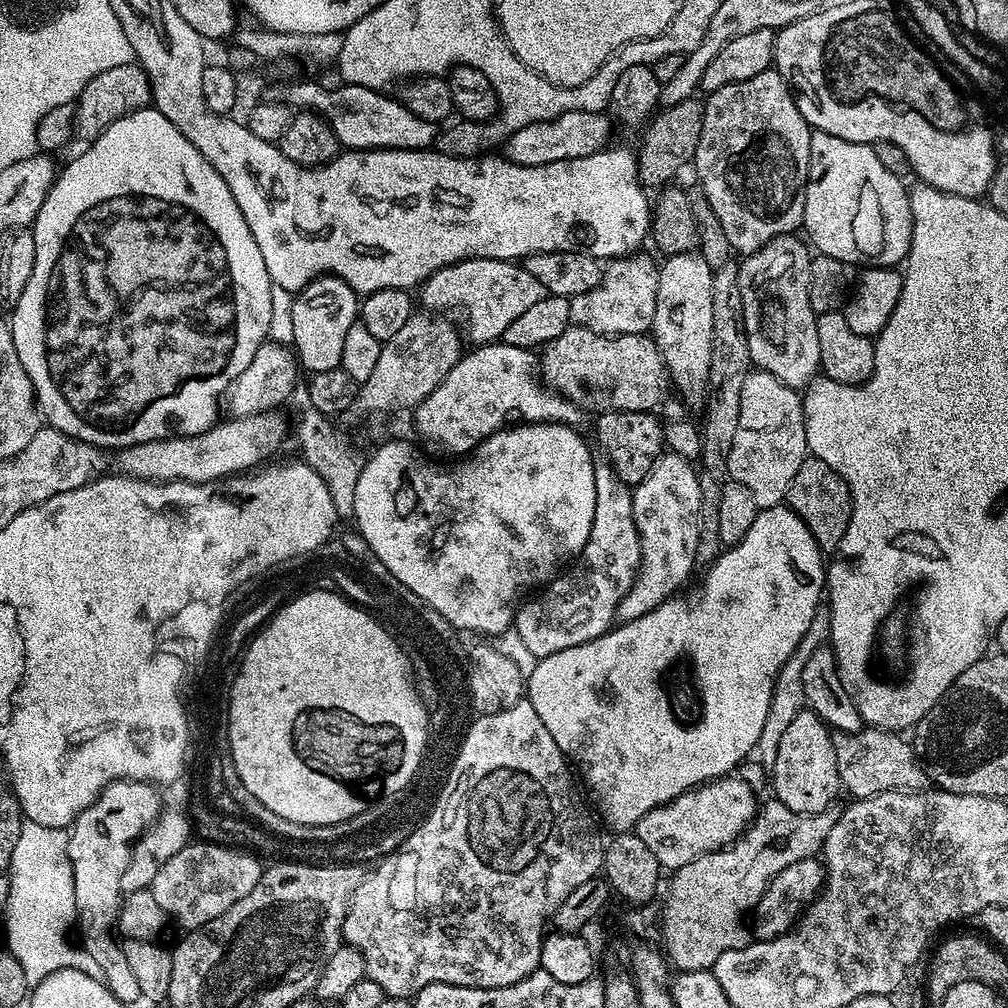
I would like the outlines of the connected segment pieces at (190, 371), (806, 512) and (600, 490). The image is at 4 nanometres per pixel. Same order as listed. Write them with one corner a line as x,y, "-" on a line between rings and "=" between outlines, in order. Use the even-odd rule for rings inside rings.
159,107
139,108
137,112
131,112
118,118
98,139
91,141
85,147
88,149
81,156
74,157
65,168
63,165
59,169
50,194
46,194
46,198
42,202
42,210
38,210
35,224
31,225
34,234
34,270
30,274
30,282
26,282
26,290
22,290
18,302
11,309
12,316
10,315
14,350
18,350
18,362
22,362
22,366
32,383
32,388
36,391
36,402
41,417
62,434
87,444
93,444
95,448
101,450
107,450
107,448
119,450
142,442
164,440
167,436
193,436
210,430
221,415
219,412
220,408
222,412
222,397
227,393
228,387
236,381
238,374
242,374
242,370
246,370
246,366
250,366
254,354
258,354
258,346
262,346
269,339
270,298
274,285
266,270
266,262
262,262
262,250
258,250
258,242
254,242
254,234
250,234
250,226
246,224
246,218
242,218
242,210
238,208
238,202
234,202
234,194
230,194
230,186
226,186
226,182
222,182
222,174
218,174
218,170
214,170
214,166
210,166
210,162
206,162
206,158
202,158
202,154
198,154
198,150
186,138
186,134
182,134
182,130
178,130
178,126
174,126
174,122
170,122
167,111
160,109
159,112
156,108
=
809,455
802,466
798,466
794,482
790,482
786,503
794,510
794,514
798,514
798,518
802,518
802,522
806,522
821,552
832,554
839,549
846,534
846,526
852,520
852,495
846,482
833,468
826,466
826,462
822,462
817,456
=
597,459
595,465
596,511
599,514
590,526
590,538
586,546
567,569
569,572
565,576
560,574
549,580
533,595
537,595
533,600
525,599
516,609
514,633
516,632
521,646
532,655
532,658
558,654
558,650
570,650
570,646
582,646
582,642
590,642
603,632
609,631
617,619
618,606
622,598
626,598
640,568
640,535
634,526
632,488
624,484
622,478
618,478
618,474
607,459

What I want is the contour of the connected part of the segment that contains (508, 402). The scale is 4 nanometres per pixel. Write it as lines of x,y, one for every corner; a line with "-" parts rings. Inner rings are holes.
493,342
491,344
481,344
471,349
473,352
465,351
461,355
460,360
450,370
450,374
446,374
446,378
442,378
442,382
438,382
438,386
434,386
434,390
423,402
417,404
414,409
414,415
416,415
416,432
425,440
428,444
433,444
440,452
449,452
449,457
460,458
465,454
472,451
473,448
479,446
479,444
486,439
490,434
499,432
501,428
505,426
515,426
521,422
526,424
570,424
573,426
579,425
580,416
582,416
582,409
580,409
576,403
572,400
568,400
559,392
552,391
547,387
538,375
538,360
535,355
527,348
519,348
518,346
510,346
503,342

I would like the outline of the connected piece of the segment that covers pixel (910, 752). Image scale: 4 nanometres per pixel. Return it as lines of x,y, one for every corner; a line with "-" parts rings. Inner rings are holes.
863,727
855,734
840,734
833,739
834,754
838,762
838,774
840,775
840,787
845,793
849,792
849,797
863,798
865,796
873,796
874,794
882,794
883,792
923,792
929,787
930,781
928,775
922,770
920,759
917,758
915,750
912,749
911,743
907,739
903,740
903,735
895,732
886,732
882,728

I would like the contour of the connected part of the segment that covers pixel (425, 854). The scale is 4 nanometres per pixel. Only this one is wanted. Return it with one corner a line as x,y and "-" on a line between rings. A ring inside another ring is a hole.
522,698
514,706
498,714
473,719
468,730
470,735
467,744
464,745
463,755
460,756
456,768
447,771
446,779
439,789
440,797
437,798
432,813
405,838
401,848
399,845
395,850
387,853
377,863
381,864
369,876
367,873
361,879
352,899
348,901
348,913
344,919
344,940
360,951
366,962
367,979
378,982
378,986
382,986
384,995
388,998
408,1000
431,984
449,984
467,988
501,988
526,978
540,967
542,942
546,935
544,927
549,927
552,915
556,913
558,906
566,902
570,890
582,886
582,882
597,879
604,866
606,840
605,837
600,837
601,825
590,811
586,800
584,805
584,800
580,797
575,782
572,781
573,769
570,767
568,757
560,749
558,742
554,742
554,737
551,736
550,730
546,730
542,718
538,718
532,703

